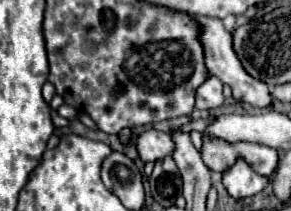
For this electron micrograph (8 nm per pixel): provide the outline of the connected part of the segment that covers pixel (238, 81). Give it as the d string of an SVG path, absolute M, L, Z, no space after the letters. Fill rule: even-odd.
M194 17L200 25L202 25L202 33L200 39L204 43L204 55L206 55L206 67L210 71L210 75L218 77L222 83L232 87L232 93L238 101L248 103L252 107L264 109L272 105L272 95L270 95L270 87L266 83L262 83L260 79L254 79L252 75L246 73L246 69L242 67L238 55L234 55L234 47L232 47L232 35L224 29L220 19L210 19L210 17Z

